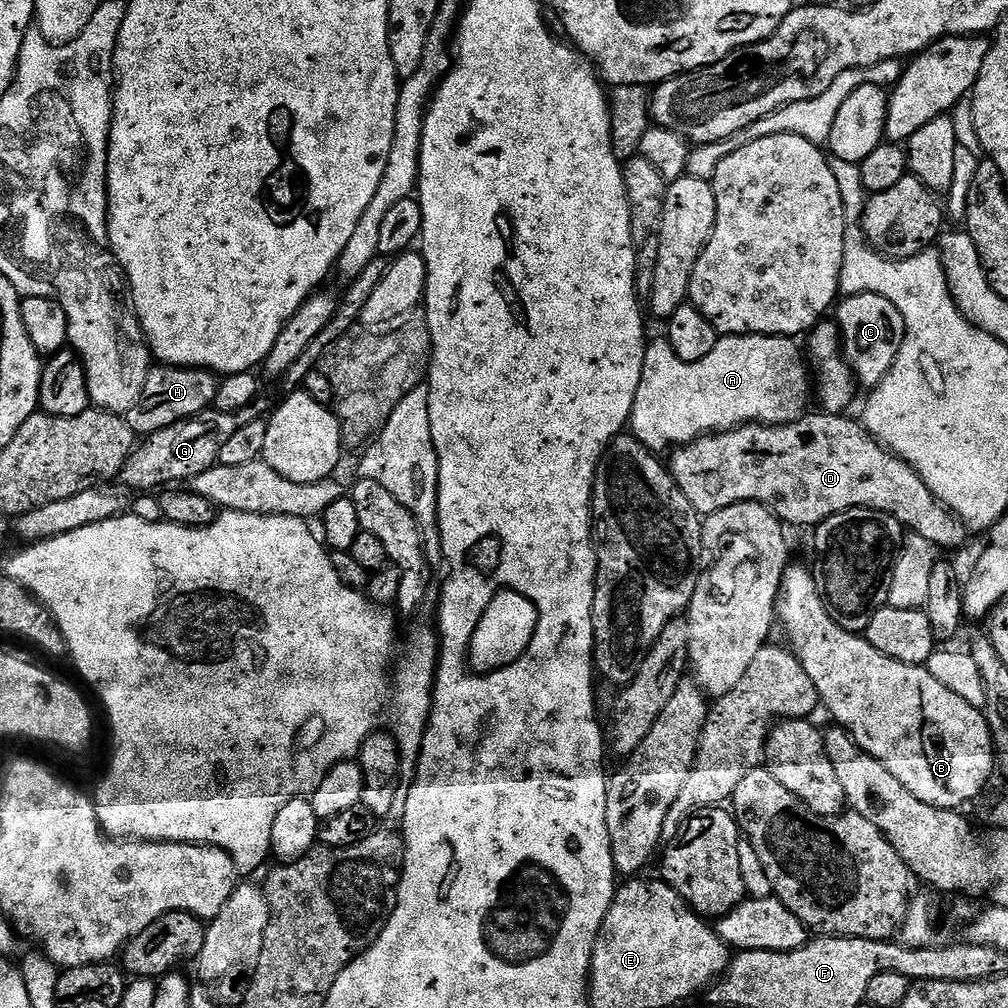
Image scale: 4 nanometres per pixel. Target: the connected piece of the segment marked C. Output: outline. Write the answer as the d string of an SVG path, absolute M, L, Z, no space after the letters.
M862 292L859 296L844 296L835 312L844 359L852 365L852 371L863 387L865 384L868 390L875 389L883 382L885 374L894 366L896 355L902 350L904 319L898 314L898 306L878 294Z

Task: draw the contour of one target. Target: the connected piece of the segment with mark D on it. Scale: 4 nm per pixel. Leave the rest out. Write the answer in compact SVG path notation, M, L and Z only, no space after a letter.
M805 414L799 420L795 420L793 424L741 424L738 428L731 428L729 432L713 432L706 436L700 436L693 444L677 447L671 453L671 456L673 455L672 464L670 460L672 477L676 479L676 485L682 490L682 494L686 494L690 506L694 506L694 510L699 512L701 517L704 518L712 516L718 510L726 510L726 506L734 506L735 504L767 504L771 507L775 516L785 525L812 524L811 526L818 526L823 520L829 520L834 514L842 514L851 508L869 508L875 512L884 512L887 516L893 516L901 526L911 530L917 536L926 538L930 543L936 545L937 549L960 548L967 542L970 532L964 521L955 512L951 512L941 500L936 498L926 486L926 482L922 482L922 478L918 475L916 469L910 467L906 461L901 460L893 452L889 452L871 431L867 432L856 420L847 420L849 417L844 414L812 415Z

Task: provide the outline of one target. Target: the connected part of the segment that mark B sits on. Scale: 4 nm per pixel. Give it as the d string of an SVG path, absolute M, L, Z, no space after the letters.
M793 563L784 572L784 580L780 583L778 597L778 620L781 625L784 623L784 632L788 635L789 642L787 641L787 643L790 645L790 651L798 658L798 662L802 662L802 670L806 670L806 674L810 674L810 682L814 682L814 686L818 690L820 703L825 709L828 707L829 714L836 719L833 721L839 727L845 728L856 745L866 754L878 758L878 762L882 762L882 766L886 766L886 770L890 770L890 774L894 774L894 778L898 778L898 782L902 782L902 786L906 786L906 790L910 790L910 794L914 794L914 798L922 798L922 802L926 802L930 806L953 810L963 809L963 804L968 804L971 800L979 798L980 791L987 786L988 779L992 776L992 771L996 772L998 768L998 757L992 743L992 731L981 709L970 706L970 702L958 698L958 694L954 694L954 690L946 690L946 686L942 686L942 682L938 682L938 678L934 678L934 674L930 674L927 667L898 662L894 658L882 654L882 650L875 648L863 635L847 632L842 626L838 626L838 622L834 622L834 618L828 613L828 607L824 605L824 595L818 590L815 575L809 569L807 572L800 564Z

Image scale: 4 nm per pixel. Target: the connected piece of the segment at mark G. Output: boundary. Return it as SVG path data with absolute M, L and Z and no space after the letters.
M257 398L247 406L242 406L242 410L233 412L200 412L194 418L183 420L174 426L166 426L166 430L158 430L143 437L120 471L119 483L133 493L152 494L157 490L179 485L176 484L179 480L191 482L198 474L216 467L222 454L222 446L226 446L227 440L234 438L234 434L238 434L242 426L250 426L250 422L265 419L273 411L274 404L264 399Z

